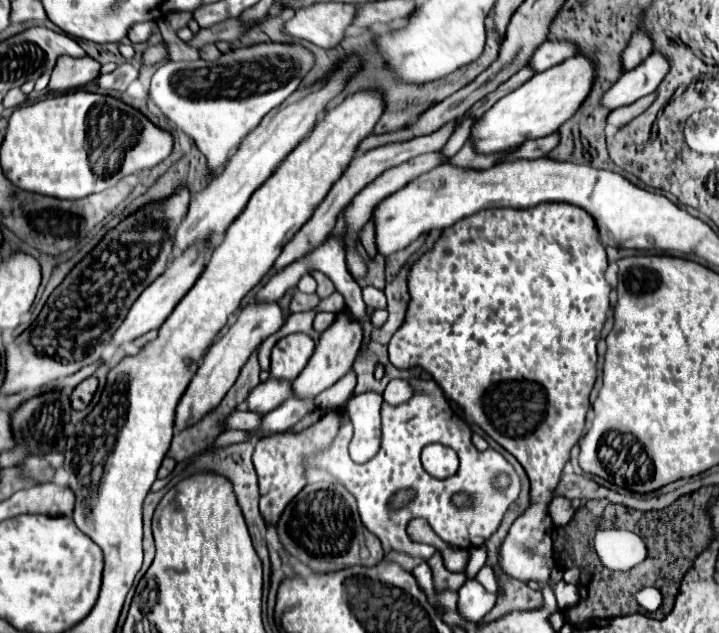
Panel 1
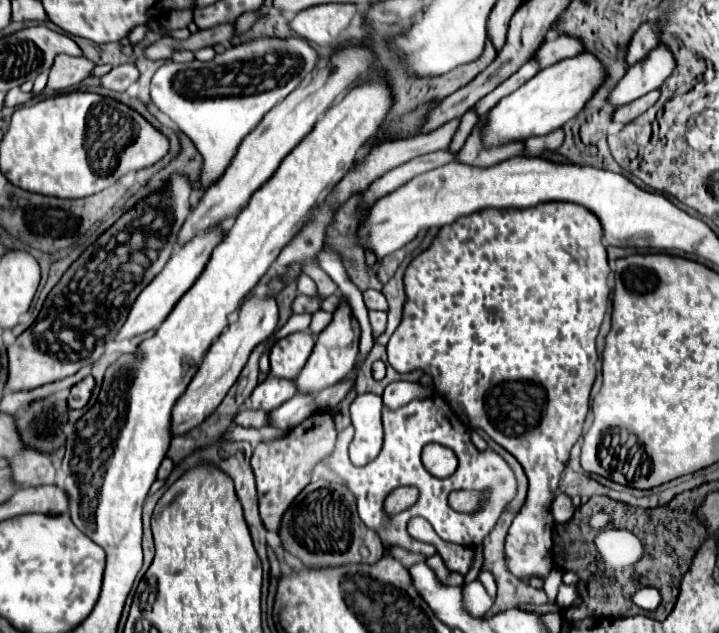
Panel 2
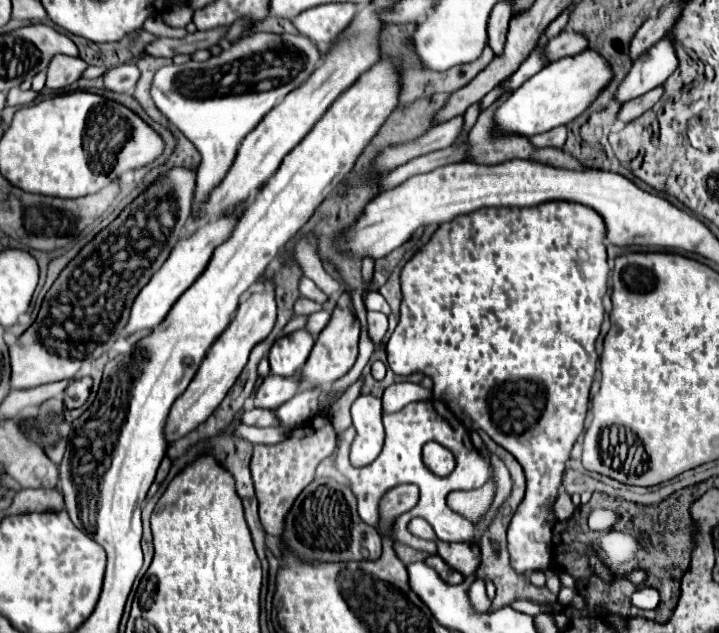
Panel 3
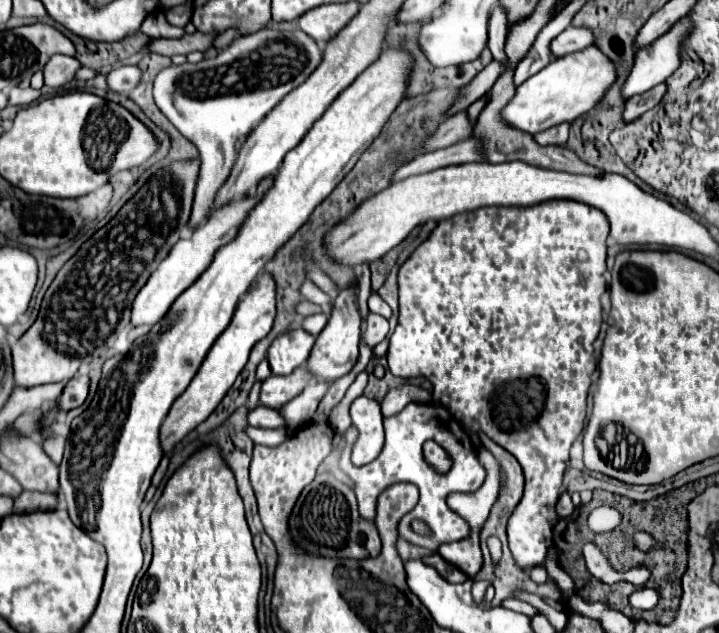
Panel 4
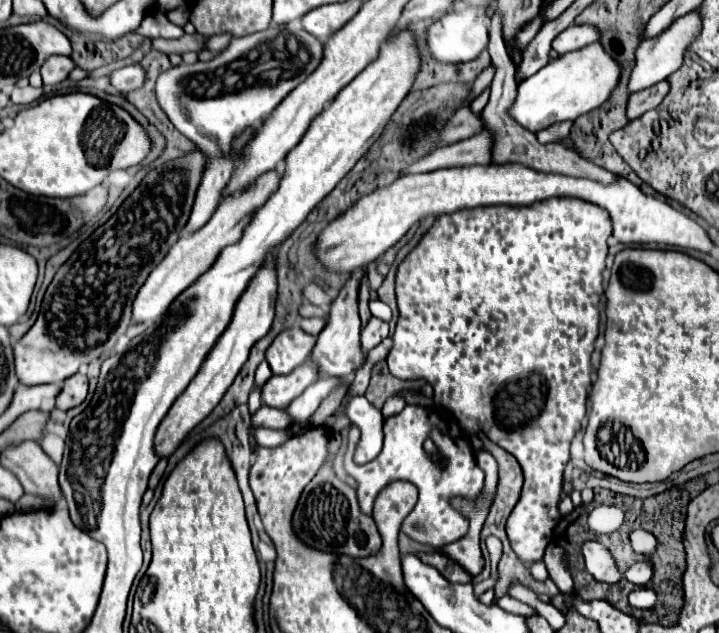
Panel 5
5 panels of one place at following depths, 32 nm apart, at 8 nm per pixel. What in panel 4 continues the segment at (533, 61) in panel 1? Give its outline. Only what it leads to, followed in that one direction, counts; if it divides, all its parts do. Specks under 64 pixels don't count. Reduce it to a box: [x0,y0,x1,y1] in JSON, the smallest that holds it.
[550,26,592,58]

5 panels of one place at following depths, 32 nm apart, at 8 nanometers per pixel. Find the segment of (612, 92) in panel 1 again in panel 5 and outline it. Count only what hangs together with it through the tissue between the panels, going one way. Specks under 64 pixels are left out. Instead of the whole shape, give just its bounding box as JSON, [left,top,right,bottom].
[628,12,700,94]

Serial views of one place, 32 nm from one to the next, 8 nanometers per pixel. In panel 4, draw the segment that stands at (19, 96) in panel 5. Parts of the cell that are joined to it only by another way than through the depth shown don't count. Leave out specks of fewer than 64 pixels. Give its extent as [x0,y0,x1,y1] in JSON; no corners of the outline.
[10,88,40,106]

